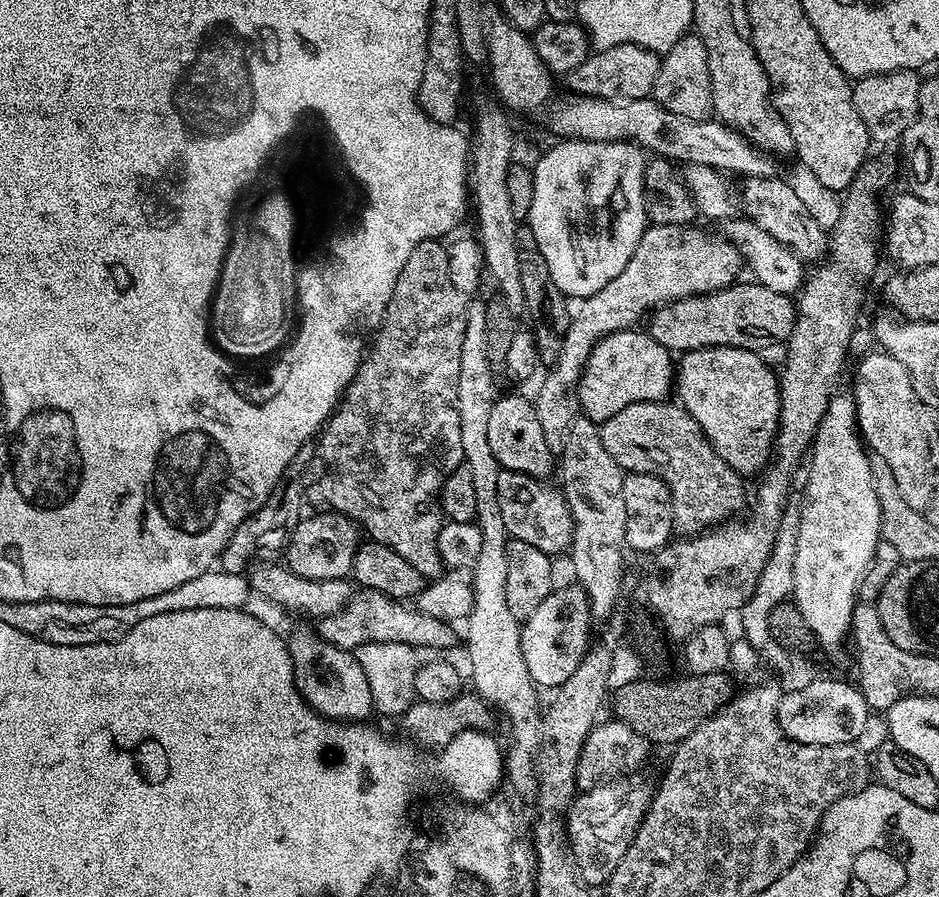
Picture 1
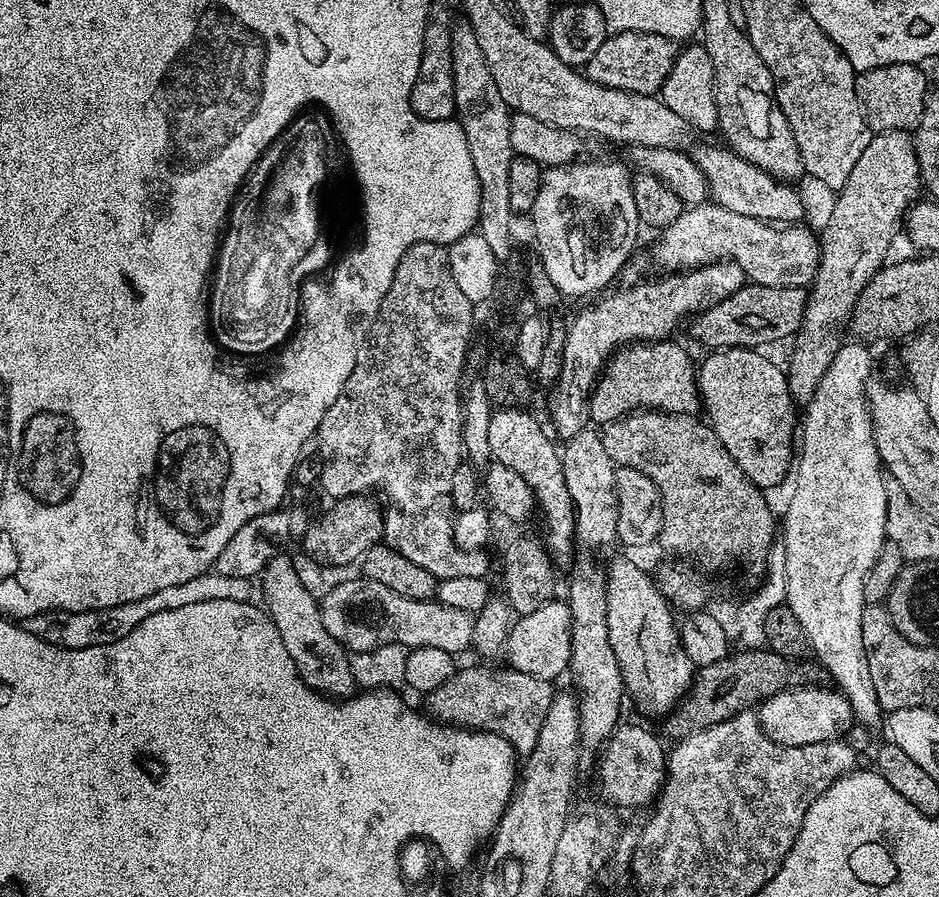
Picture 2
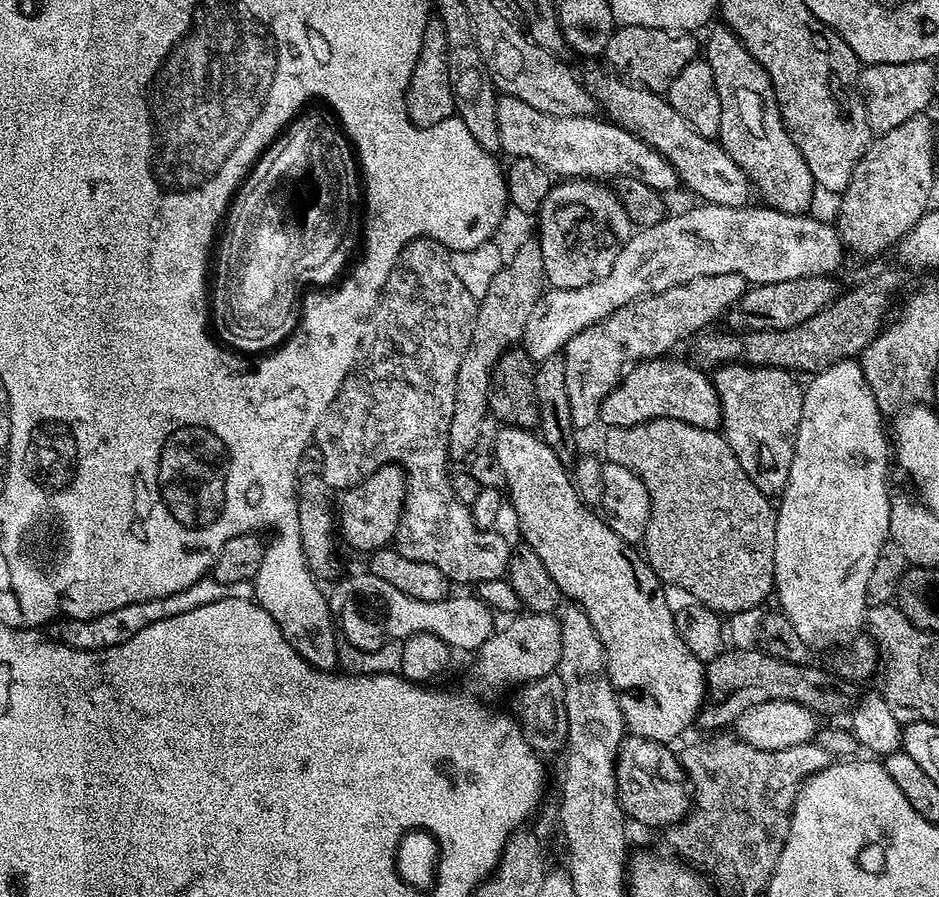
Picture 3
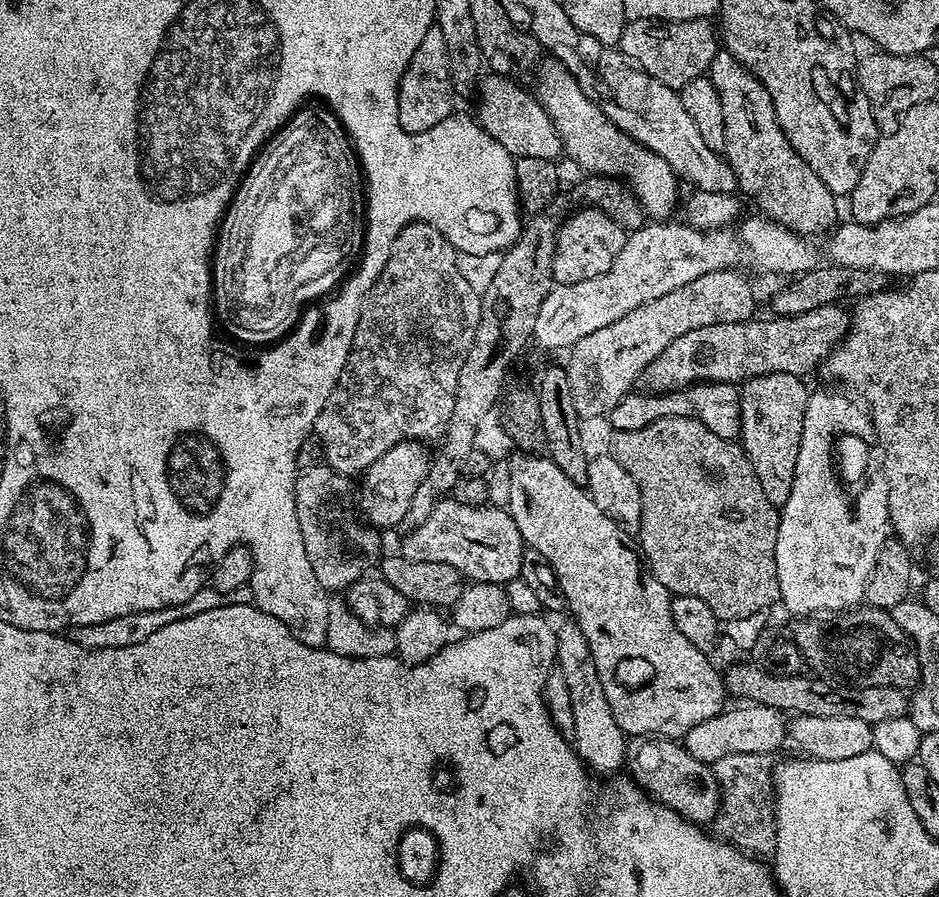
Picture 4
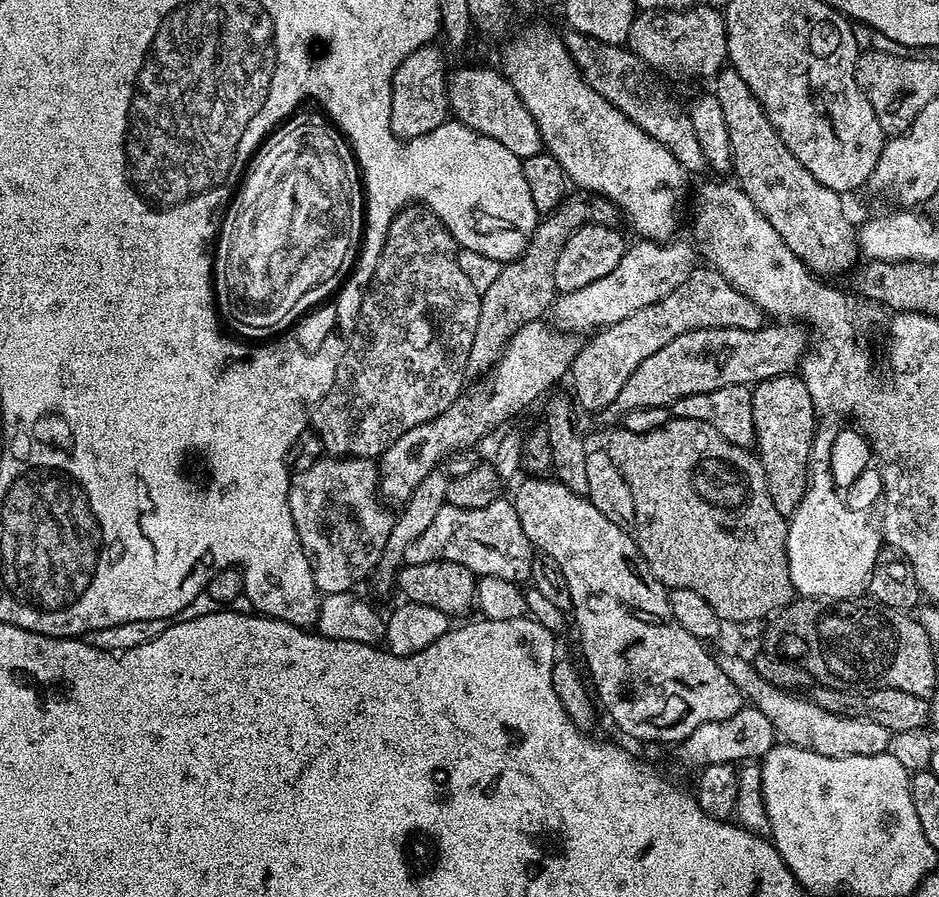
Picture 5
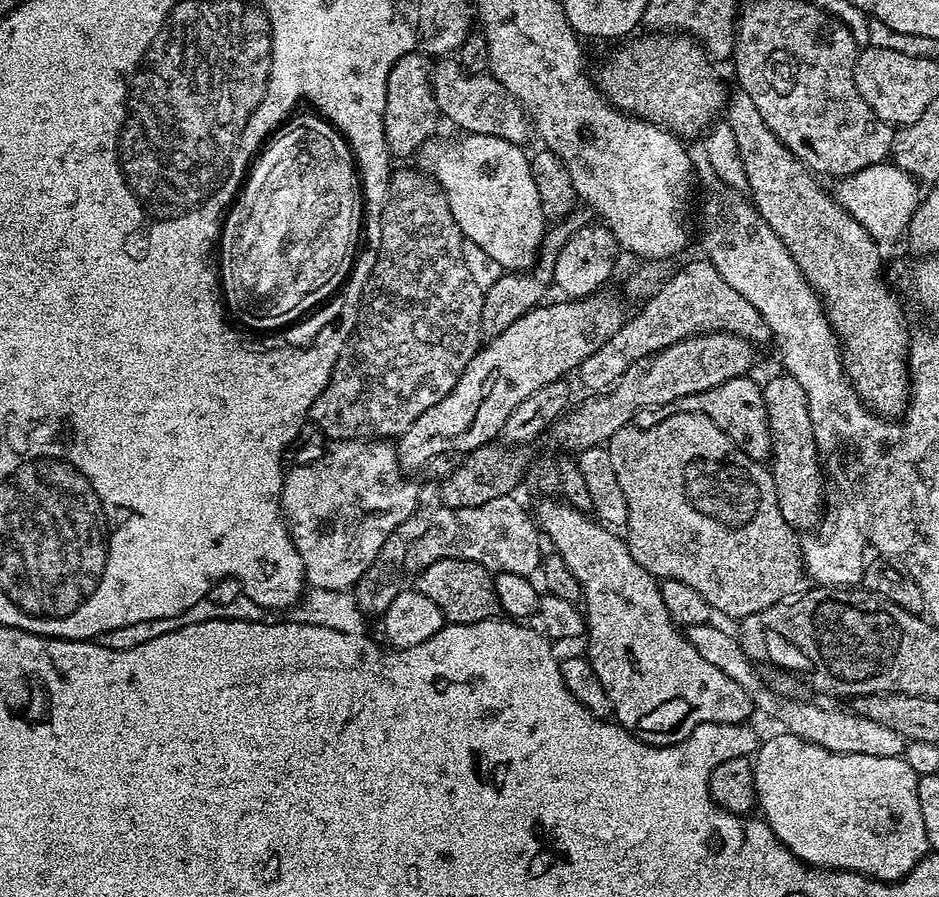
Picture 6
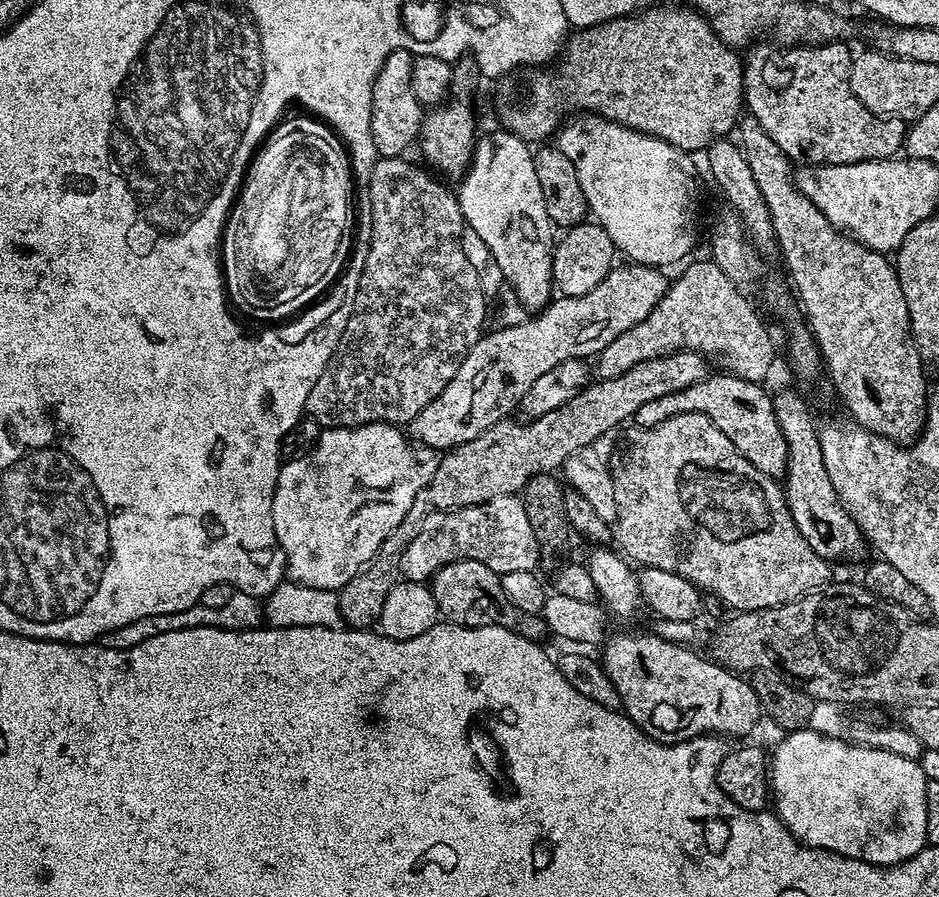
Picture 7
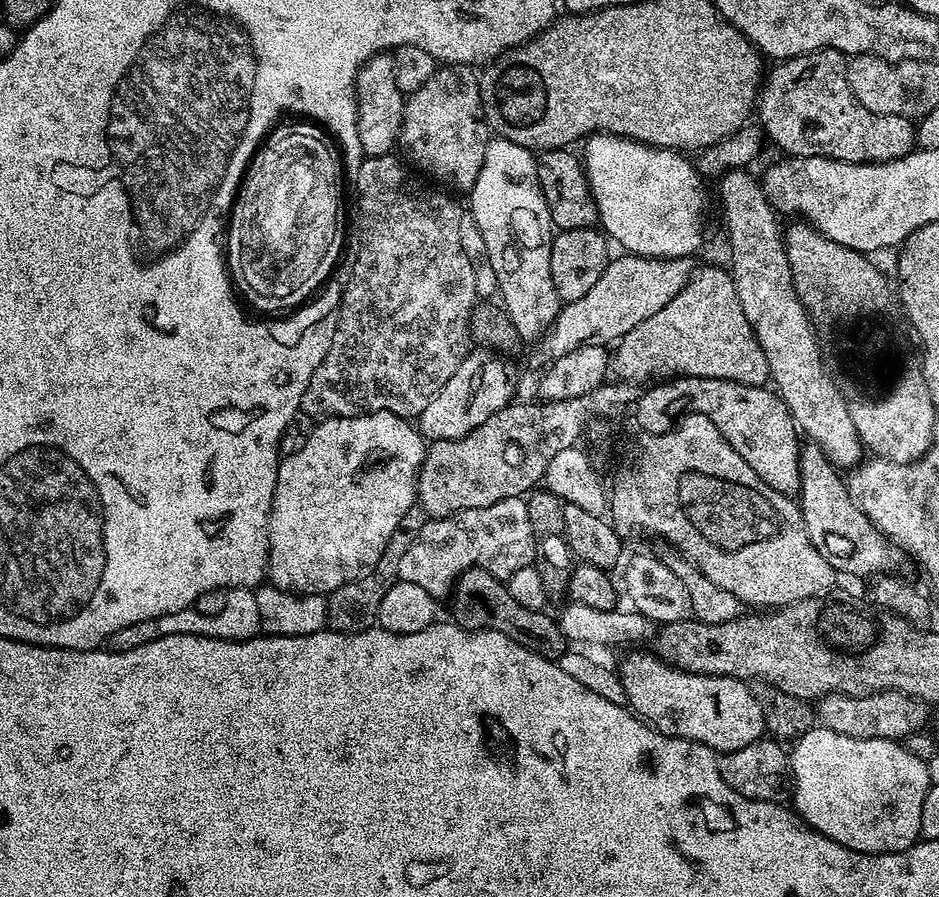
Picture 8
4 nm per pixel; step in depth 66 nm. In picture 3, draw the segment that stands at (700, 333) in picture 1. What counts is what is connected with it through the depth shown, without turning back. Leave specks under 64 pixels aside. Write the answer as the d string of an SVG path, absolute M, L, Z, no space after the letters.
M831 275L810 278L790 278L790 282L757 284L749 287L733 308L726 313L727 327L732 330L761 332L762 330L790 330L818 314L841 295L842 287Z

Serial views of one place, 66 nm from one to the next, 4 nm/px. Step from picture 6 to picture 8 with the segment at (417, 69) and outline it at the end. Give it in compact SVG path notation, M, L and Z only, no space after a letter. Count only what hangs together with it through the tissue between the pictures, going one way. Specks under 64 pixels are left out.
M377 54L366 61L356 75L356 109L358 110L358 134L362 138L362 150L365 156L386 156L397 147L401 139L404 122L405 93L400 91L396 81L396 61L391 55Z

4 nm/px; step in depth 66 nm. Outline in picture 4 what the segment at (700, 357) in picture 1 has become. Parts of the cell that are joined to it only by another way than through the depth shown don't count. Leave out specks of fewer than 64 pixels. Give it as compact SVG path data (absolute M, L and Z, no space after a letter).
M762 374L753 380L743 381L740 388L740 434L738 440L750 466L754 466L754 474L758 474L758 482L762 482L762 490L766 494L766 498L770 498L770 502L777 506L783 506L786 498L790 498L790 486L794 482L794 466L798 466L798 446L802 442L802 422L806 418L806 402L810 395L810 388L807 388L804 383L805 381L801 377L794 374Z

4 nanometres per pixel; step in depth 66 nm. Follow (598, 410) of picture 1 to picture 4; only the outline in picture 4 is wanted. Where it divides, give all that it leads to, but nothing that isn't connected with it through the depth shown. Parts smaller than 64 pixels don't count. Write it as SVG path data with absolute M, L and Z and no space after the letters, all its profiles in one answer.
M691 384L673 392L645 392L633 390L614 406L606 420L617 432L626 430L642 430L650 426L650 422L658 422L662 418L690 418L702 422L706 430L718 434L718 438L736 440L740 434L740 388L734 384Z

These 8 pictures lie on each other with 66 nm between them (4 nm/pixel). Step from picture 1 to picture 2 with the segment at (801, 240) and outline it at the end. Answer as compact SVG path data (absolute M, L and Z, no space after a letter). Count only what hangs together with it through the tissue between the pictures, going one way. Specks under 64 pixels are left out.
M697 147L691 153L692 160L702 170L702 174L708 183L708 195L717 204L721 204L726 210L734 210L734 214L746 214L746 218L758 218L767 220L777 226L792 226L804 216L804 204L800 196L795 192L795 187L782 180L776 180L770 174L766 174L758 166L746 162L738 153L729 150L727 147L700 148Z

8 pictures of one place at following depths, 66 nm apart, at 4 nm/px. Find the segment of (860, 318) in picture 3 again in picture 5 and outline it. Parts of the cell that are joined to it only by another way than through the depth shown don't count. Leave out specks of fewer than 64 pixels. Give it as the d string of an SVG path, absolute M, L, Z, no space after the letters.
M768 322L758 330L738 330L737 328L699 328L686 334L678 334L662 350L650 354L650 358L638 365L638 370L626 378L626 386L618 390L618 398L605 408L603 419L619 421L627 412L635 408L668 408L674 402L686 398L690 394L706 394L710 390L722 390L722 386L754 385L755 376L774 378L795 373L800 367L800 360L806 351L805 329L796 322Z

